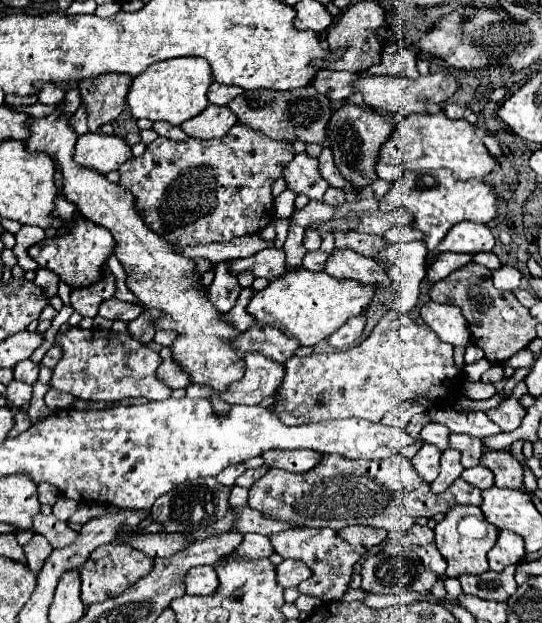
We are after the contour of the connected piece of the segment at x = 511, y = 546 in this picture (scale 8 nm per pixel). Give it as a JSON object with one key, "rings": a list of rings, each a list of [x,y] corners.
{"rings":[[[499,531],[497,543],[495,547],[489,551],[489,567],[493,571],[501,571],[505,565],[517,563],[519,559],[525,557],[525,549],[523,549],[523,541],[521,537],[517,537],[515,533],[505,533]]]}

